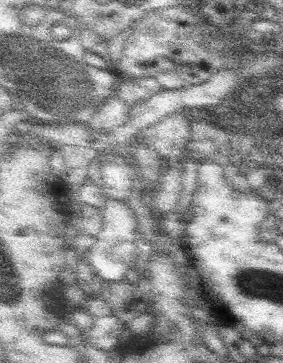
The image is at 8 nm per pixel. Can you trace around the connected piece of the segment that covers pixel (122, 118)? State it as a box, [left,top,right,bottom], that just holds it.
[88,94,128,133]

